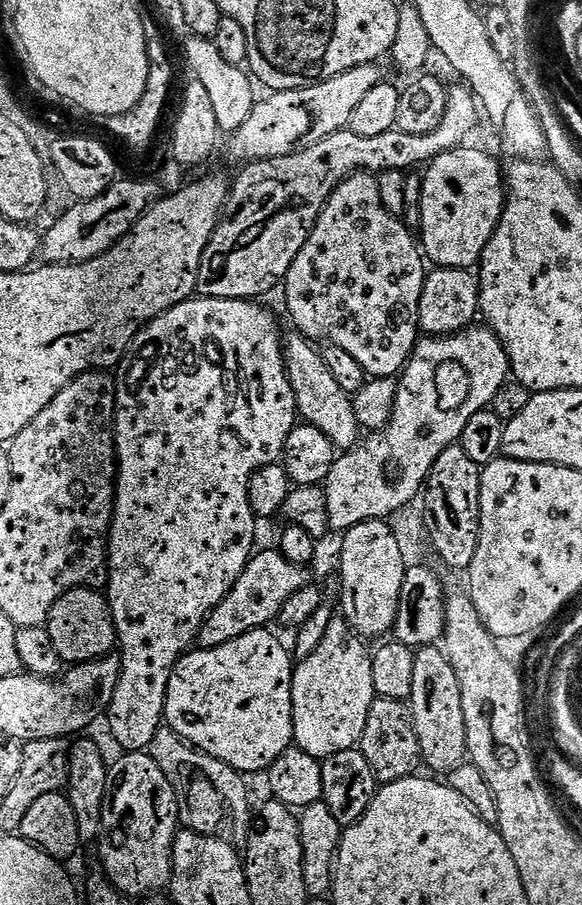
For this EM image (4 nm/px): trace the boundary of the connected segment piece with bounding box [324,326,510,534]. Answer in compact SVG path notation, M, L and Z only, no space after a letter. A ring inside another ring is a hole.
M474 326L463 334L457 334L449 338L424 338L416 345L416 351L412 354L412 359L409 360L407 368L404 369L402 375L398 380L398 387L396 389L396 406L392 411L392 421L388 424L388 427L369 435L363 441L363 444L357 449L349 451L347 454L341 455L336 461L336 465L332 468L332 472L329 474L326 481L326 491L324 497L328 503L328 509L330 510L330 526L332 532L338 534L338 532L344 532L343 534L351 533L353 530L359 529L361 526L368 526L371 520L384 520L395 517L397 514L403 513L405 509L412 503L411 500L416 495L425 491L426 485L429 483L429 477L432 475L437 464L440 462L441 457L445 455L451 449L451 444L461 439L466 430L468 423L473 420L478 413L485 411L489 407L488 404L500 391L504 388L504 383L510 380L510 369L508 366L508 355L506 350L502 346L502 342L498 337L493 334L492 329L487 326Z

